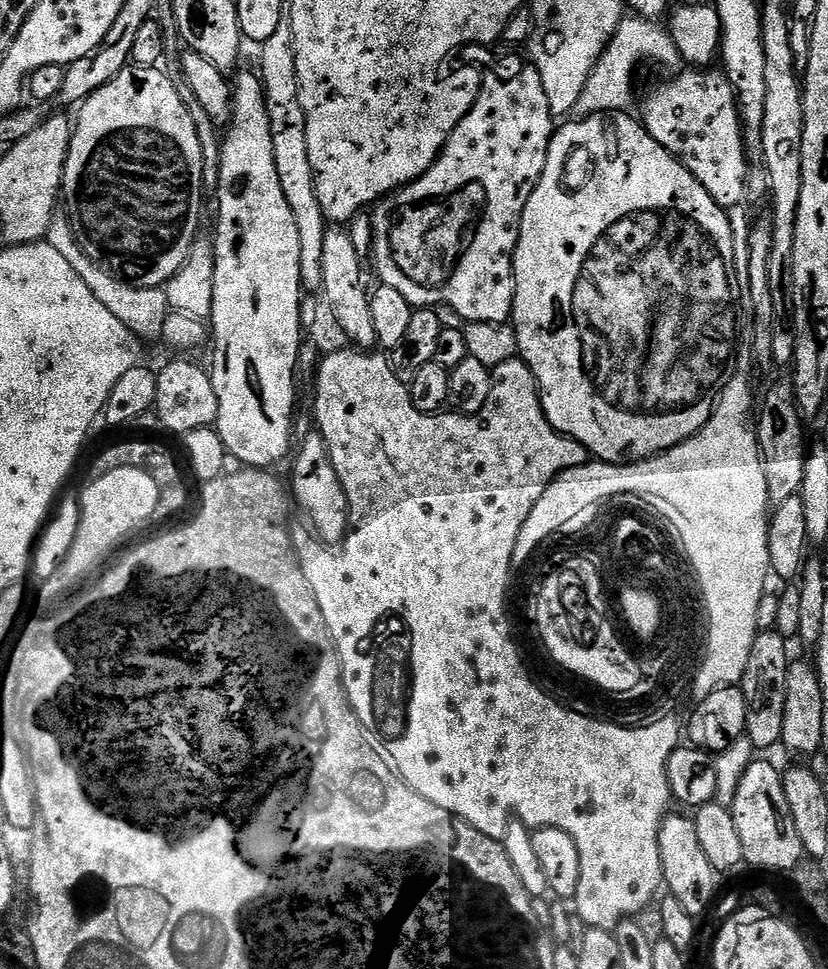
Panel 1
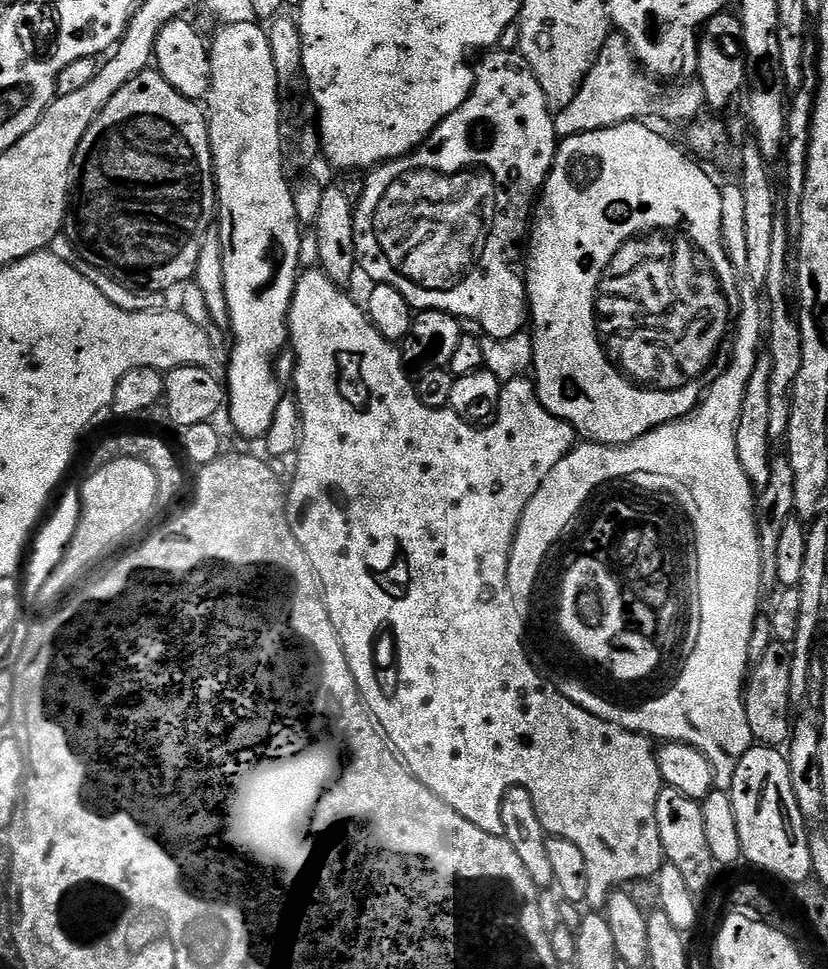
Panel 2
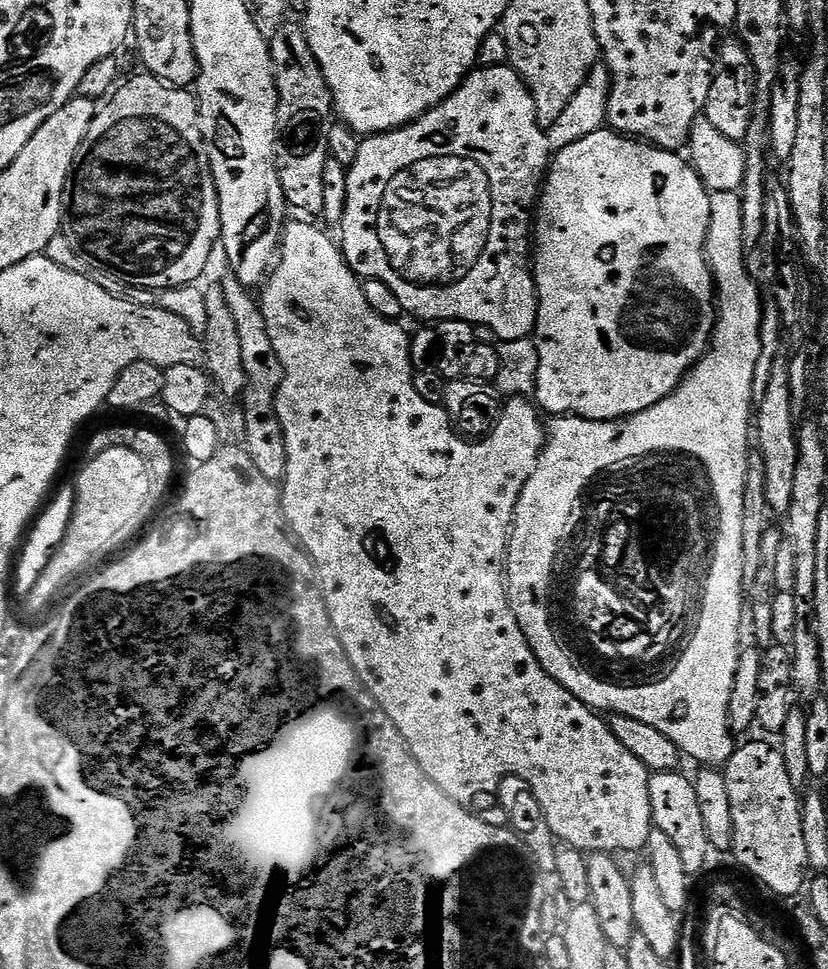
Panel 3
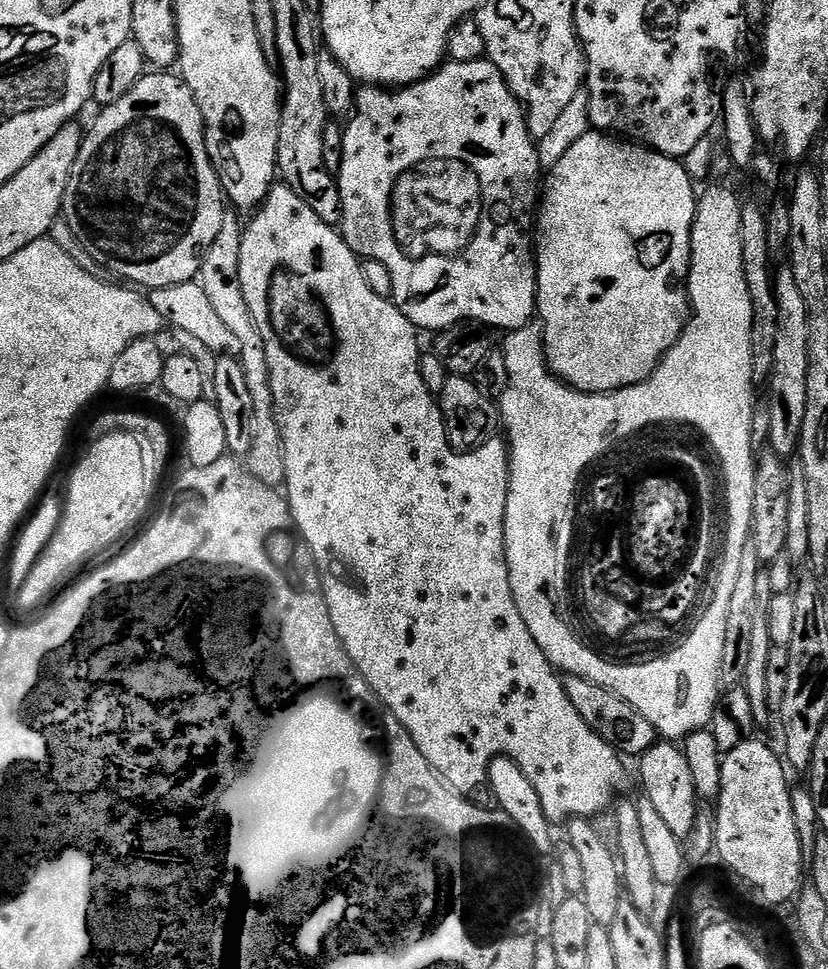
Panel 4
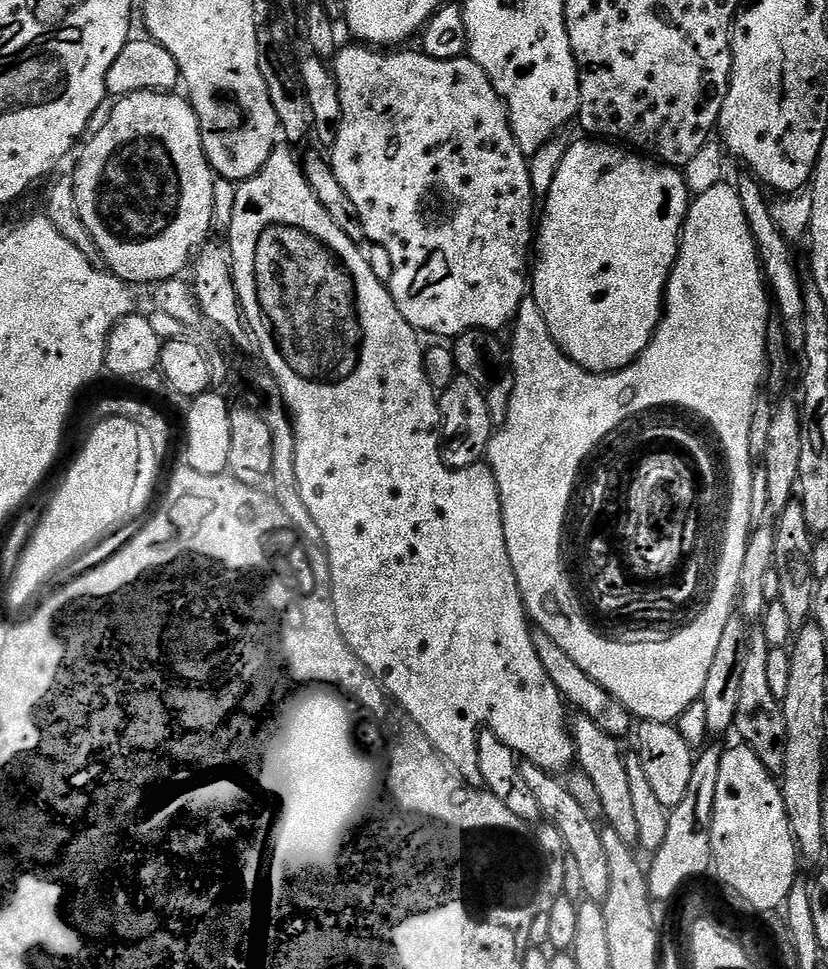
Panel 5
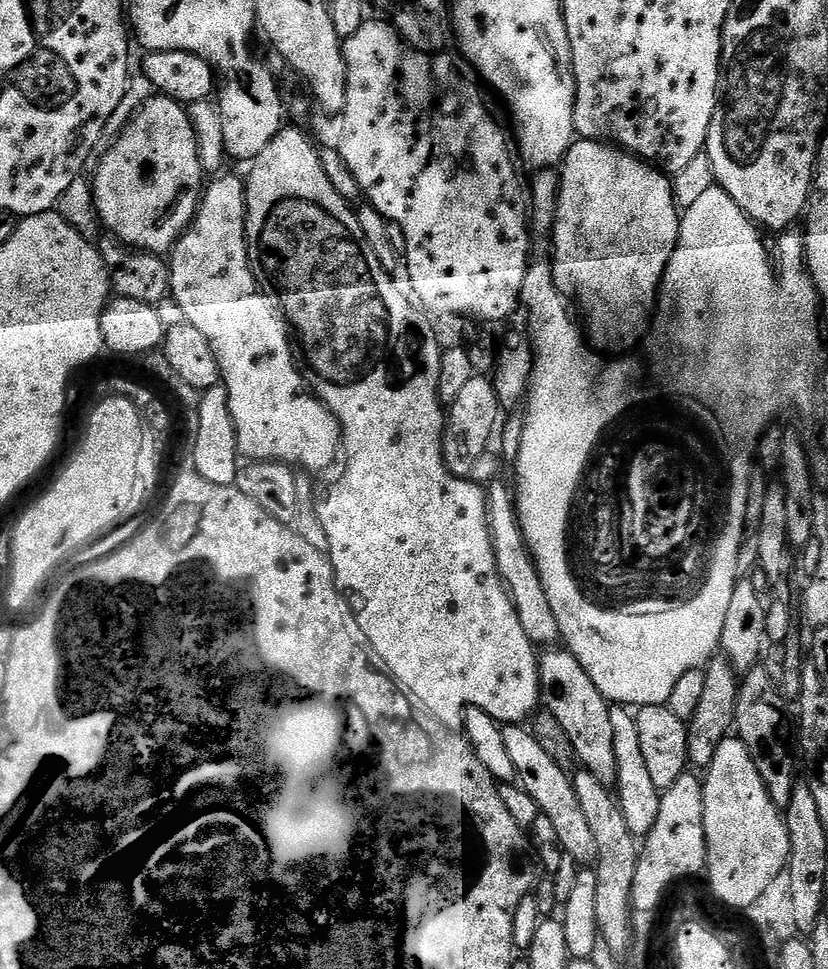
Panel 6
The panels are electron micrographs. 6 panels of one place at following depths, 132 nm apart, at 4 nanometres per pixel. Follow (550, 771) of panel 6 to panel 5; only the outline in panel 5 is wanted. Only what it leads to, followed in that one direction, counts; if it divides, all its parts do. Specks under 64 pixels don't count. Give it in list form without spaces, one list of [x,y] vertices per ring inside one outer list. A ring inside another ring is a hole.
[[[527,762],[521,763],[519,767],[527,785],[530,786],[531,793],[538,800],[541,817],[555,828],[559,843],[561,845],[564,843],[568,847],[566,849],[567,855],[576,859],[581,872],[582,890],[585,897],[589,900],[602,902],[610,890],[610,862],[602,847],[601,829],[585,817],[577,800],[553,773],[543,772],[538,766]]]

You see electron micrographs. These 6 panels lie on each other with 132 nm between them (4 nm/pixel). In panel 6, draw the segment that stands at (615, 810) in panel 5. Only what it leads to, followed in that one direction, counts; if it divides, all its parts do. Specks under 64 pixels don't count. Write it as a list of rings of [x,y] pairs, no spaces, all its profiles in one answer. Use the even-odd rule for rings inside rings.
[[[567,650],[548,652],[538,660],[540,702],[545,713],[553,716],[569,739],[579,767],[605,786],[615,785],[614,728],[610,722],[610,704],[590,682],[586,670]]]

